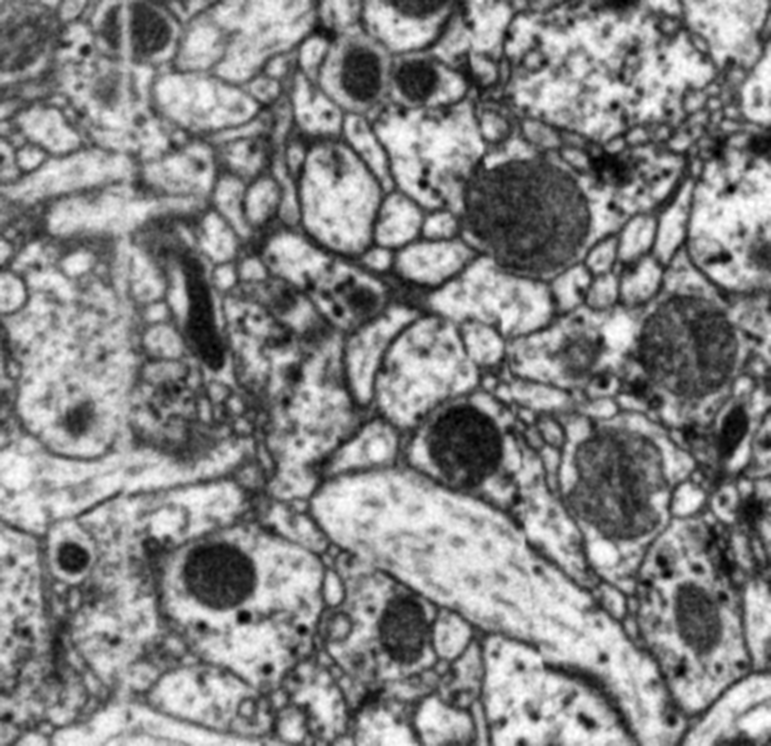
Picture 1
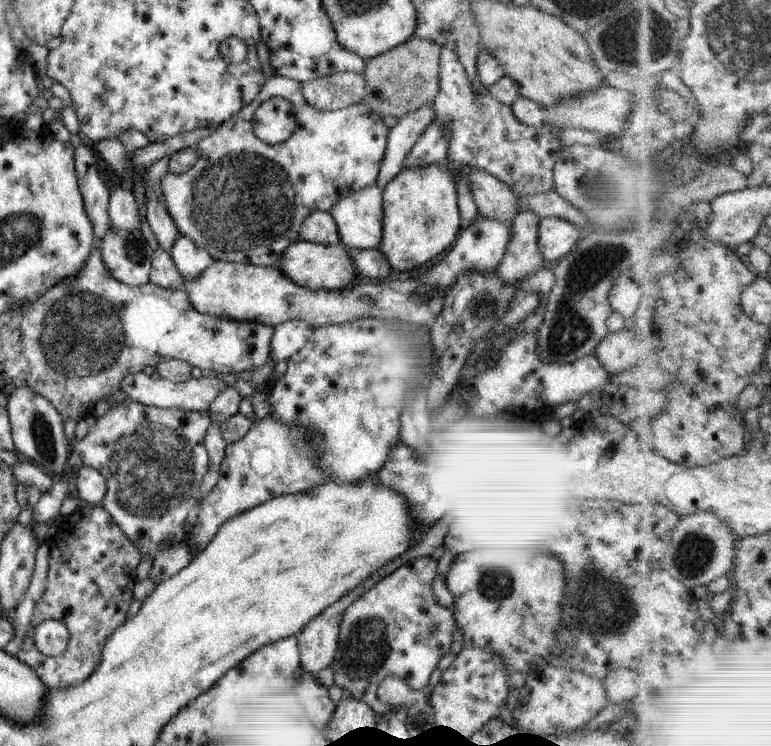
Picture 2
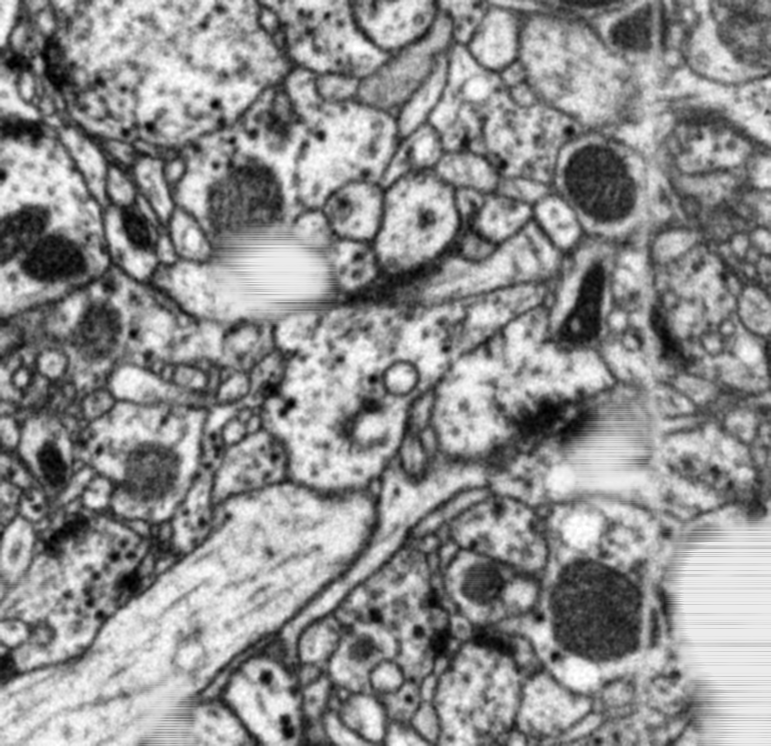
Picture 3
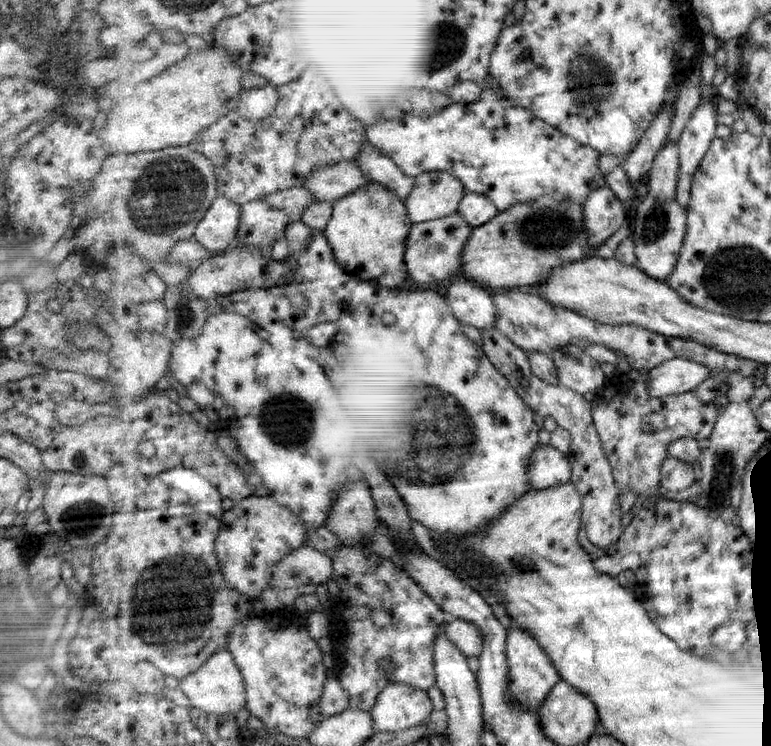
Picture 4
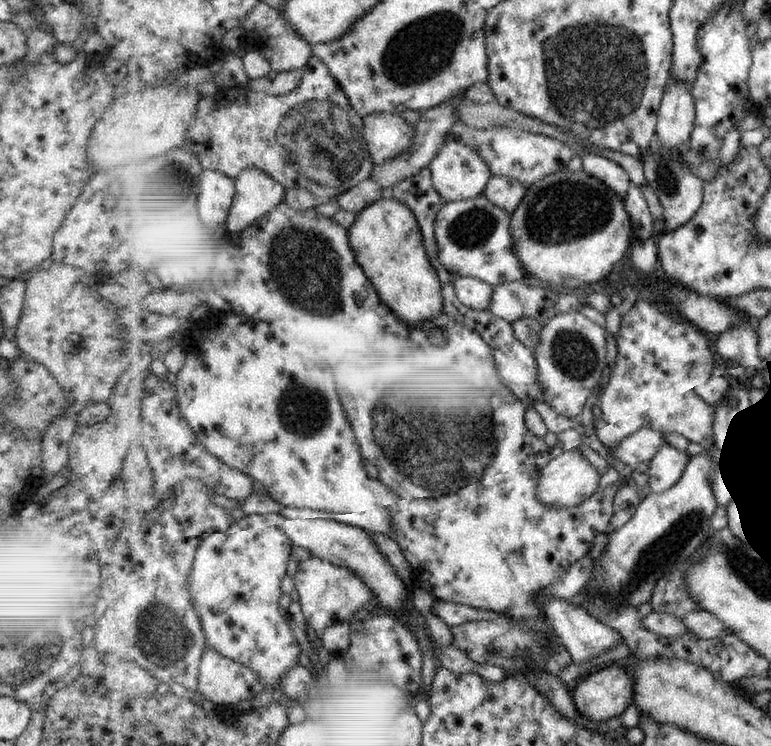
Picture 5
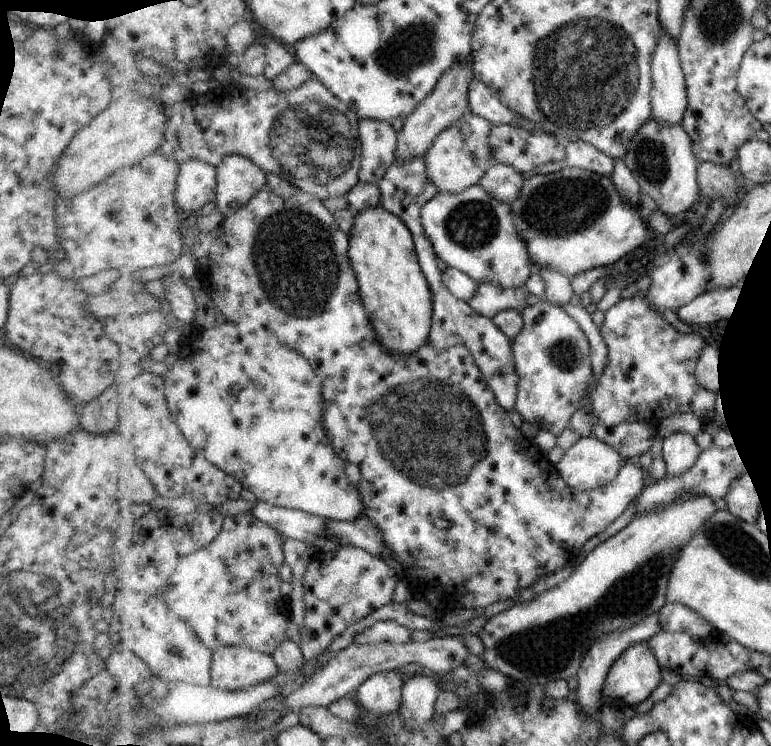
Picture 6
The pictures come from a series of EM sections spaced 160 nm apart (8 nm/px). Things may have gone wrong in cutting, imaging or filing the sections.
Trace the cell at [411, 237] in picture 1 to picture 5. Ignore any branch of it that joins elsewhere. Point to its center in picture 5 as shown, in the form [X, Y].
[458, 174]

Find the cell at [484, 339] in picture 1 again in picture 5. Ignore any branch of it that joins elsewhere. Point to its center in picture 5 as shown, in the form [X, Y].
[472, 293]

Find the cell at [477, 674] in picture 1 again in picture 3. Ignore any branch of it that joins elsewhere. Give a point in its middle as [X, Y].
[341, 739]

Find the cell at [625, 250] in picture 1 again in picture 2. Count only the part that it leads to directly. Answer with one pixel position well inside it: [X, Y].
[123, 212]

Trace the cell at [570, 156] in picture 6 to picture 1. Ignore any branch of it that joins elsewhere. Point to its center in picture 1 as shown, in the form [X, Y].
[569, 290]

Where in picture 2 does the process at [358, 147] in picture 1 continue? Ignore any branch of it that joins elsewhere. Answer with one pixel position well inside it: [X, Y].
[400, 138]

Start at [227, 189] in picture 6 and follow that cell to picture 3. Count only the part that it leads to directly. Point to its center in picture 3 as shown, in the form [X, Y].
[499, 217]

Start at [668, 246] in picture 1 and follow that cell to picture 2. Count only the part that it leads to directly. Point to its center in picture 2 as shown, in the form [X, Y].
[95, 192]

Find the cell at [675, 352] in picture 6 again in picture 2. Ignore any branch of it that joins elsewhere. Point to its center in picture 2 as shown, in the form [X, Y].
[153, 459]

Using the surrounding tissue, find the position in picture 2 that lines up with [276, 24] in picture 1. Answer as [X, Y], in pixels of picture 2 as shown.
[493, 32]

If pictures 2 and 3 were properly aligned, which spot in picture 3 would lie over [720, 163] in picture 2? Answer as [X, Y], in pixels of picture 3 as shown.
[724, 159]

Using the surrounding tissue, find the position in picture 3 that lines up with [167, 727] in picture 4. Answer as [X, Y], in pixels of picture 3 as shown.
[597, 743]

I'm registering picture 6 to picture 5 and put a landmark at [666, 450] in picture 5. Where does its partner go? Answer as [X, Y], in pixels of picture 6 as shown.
[675, 448]

